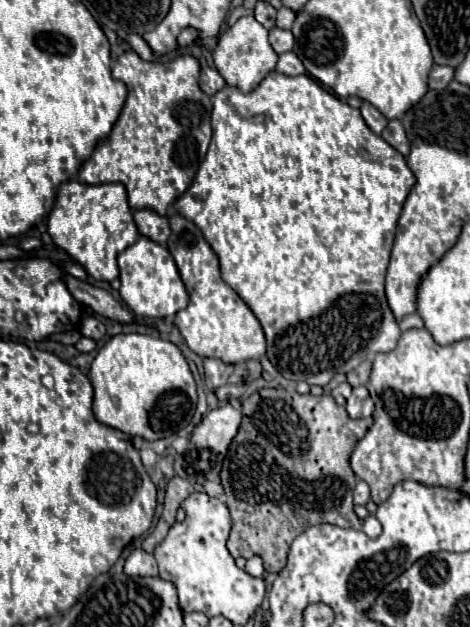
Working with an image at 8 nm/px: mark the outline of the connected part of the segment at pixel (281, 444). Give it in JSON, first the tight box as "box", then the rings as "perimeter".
{"box":[220,388,373,572],"perimeter":[[[260,388],[242,402],[242,424],[230,442],[226,460],[222,464],[220,480],[226,492],[226,506],[232,518],[228,538],[228,552],[238,558],[260,556],[266,572],[280,572],[286,566],[286,554],[296,536],[314,524],[336,524],[342,528],[362,530],[360,518],[354,512],[352,492],[356,474],[350,468],[350,454],[356,442],[373,424],[372,417],[352,420],[346,408],[338,406],[330,394],[312,396],[286,392],[284,388]]]}

